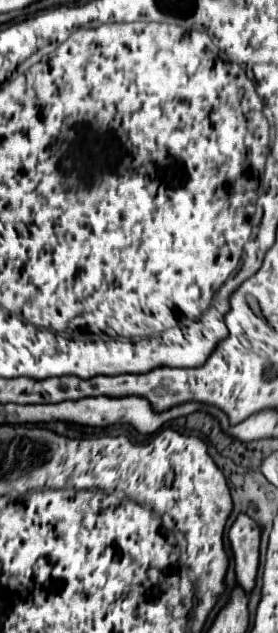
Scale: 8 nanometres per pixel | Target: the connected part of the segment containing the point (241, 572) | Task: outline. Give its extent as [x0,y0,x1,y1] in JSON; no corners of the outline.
[228,514,260,592]

